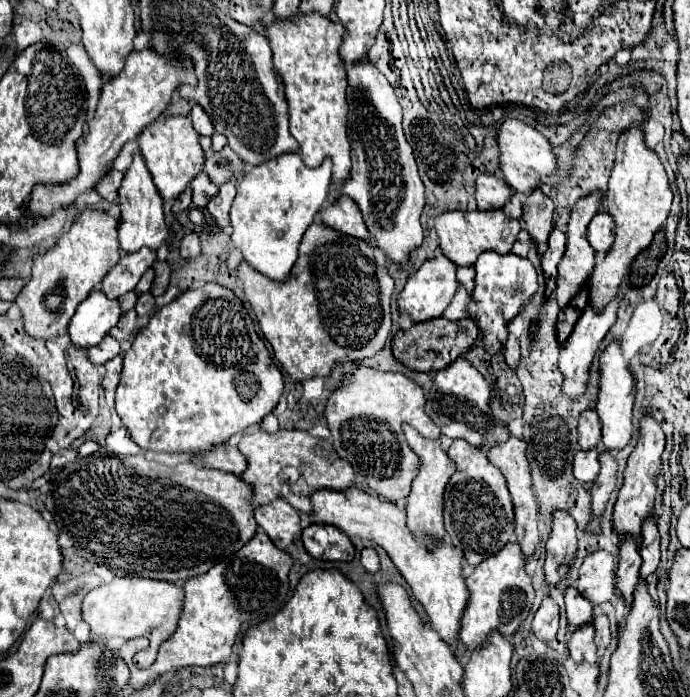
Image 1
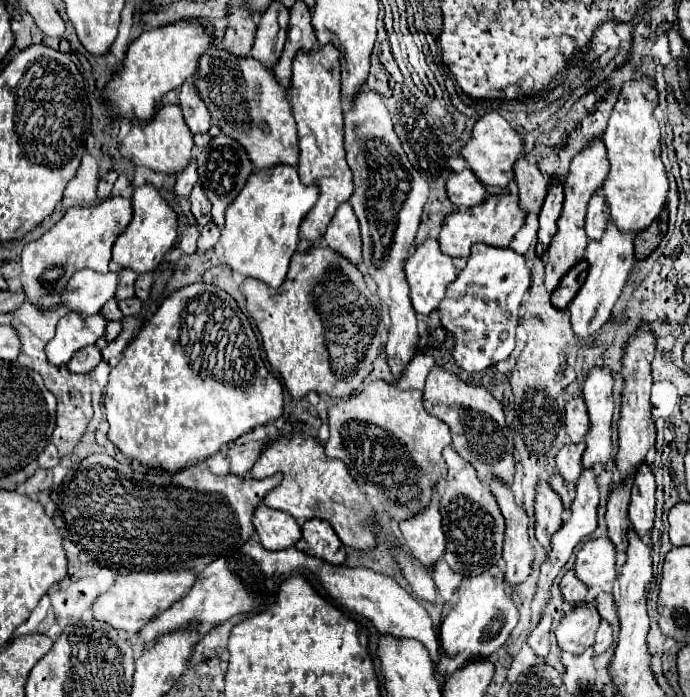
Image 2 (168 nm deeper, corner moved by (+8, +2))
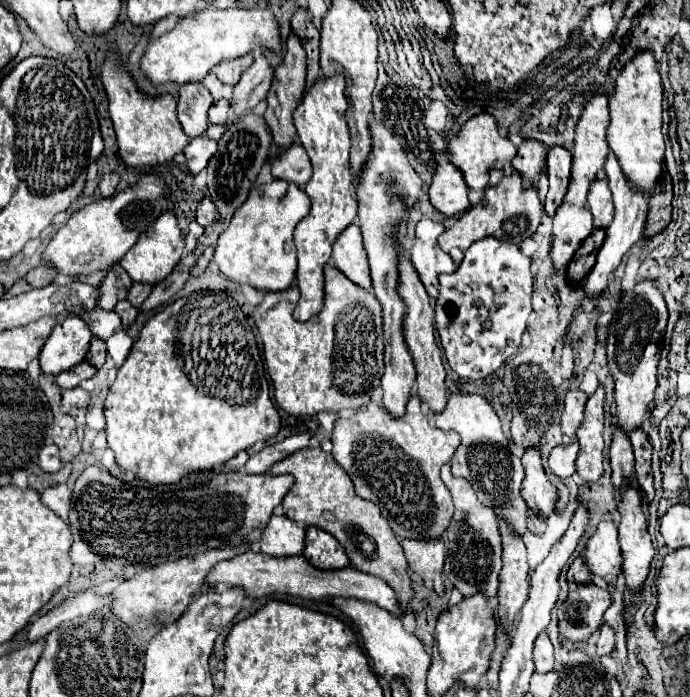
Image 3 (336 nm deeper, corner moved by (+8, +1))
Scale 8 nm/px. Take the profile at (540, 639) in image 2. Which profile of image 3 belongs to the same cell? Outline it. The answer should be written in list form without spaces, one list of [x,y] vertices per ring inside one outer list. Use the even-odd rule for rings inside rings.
[[[540,633],[534,645],[534,663],[536,663],[536,673],[548,673],[554,667],[554,647],[548,639],[546,633]]]

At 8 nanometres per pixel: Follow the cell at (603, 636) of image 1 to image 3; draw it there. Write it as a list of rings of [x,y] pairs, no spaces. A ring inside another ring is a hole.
[[[602,625],[600,627],[600,635],[598,635],[598,655],[610,655],[614,651],[614,643],[616,643],[616,637],[614,637],[614,629],[610,625]]]

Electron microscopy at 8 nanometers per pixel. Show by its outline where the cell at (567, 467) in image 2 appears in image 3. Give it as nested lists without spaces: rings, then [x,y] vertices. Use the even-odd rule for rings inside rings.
[[[570,443],[570,445],[558,445],[550,451],[548,455],[548,467],[550,471],[560,477],[560,479],[566,479],[570,477],[576,469],[574,469],[574,463],[576,463],[576,455],[578,455],[578,443]]]

